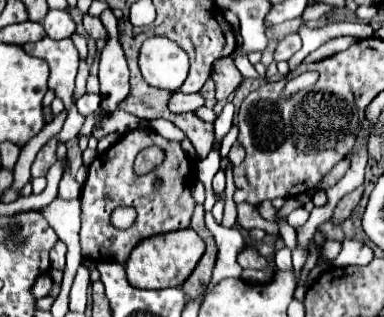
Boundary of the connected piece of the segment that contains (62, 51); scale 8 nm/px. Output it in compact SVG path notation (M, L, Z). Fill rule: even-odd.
M44 37L42 41L28 43L22 47L28 55L44 59L50 67L50 79L48 79L48 89L54 91L58 99L62 99L66 109L76 109L76 103L72 101L74 93L74 79L78 71L78 51L72 43L72 39L50 39Z

